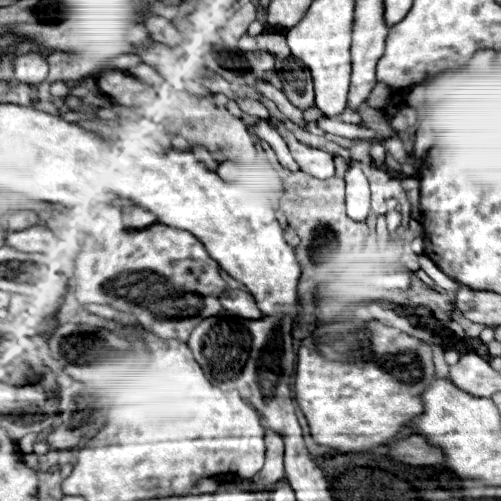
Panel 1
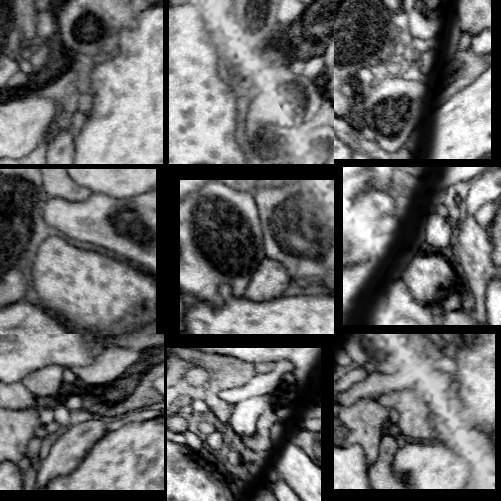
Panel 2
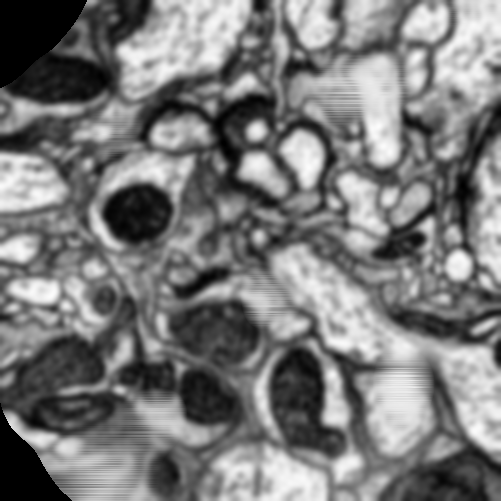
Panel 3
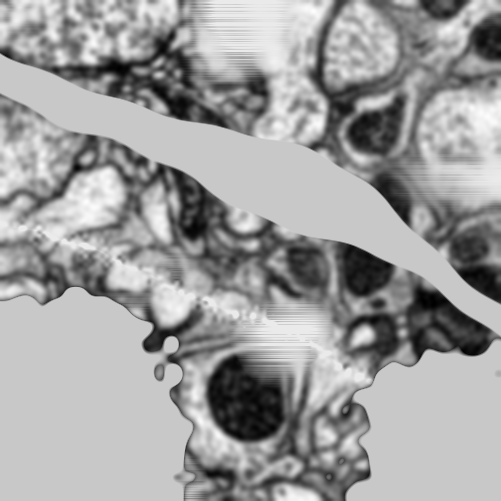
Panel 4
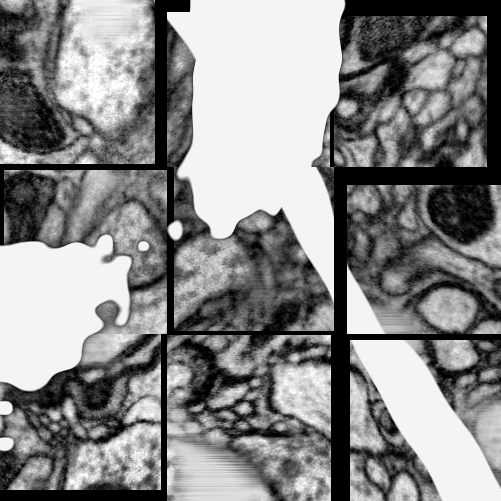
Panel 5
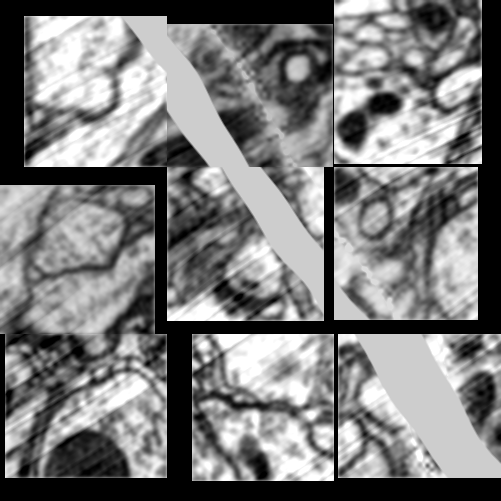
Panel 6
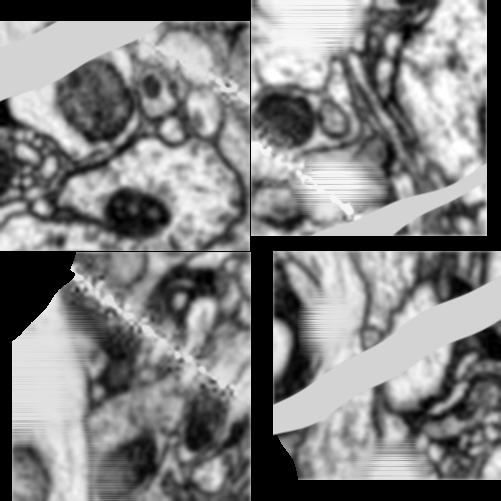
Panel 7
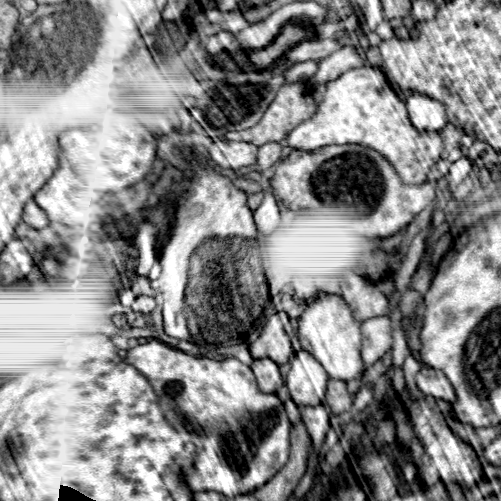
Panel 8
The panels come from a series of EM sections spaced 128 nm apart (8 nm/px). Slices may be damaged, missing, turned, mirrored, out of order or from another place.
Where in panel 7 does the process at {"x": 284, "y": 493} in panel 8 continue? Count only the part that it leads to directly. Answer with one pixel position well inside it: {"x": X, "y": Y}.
{"x": 237, "y": 143}

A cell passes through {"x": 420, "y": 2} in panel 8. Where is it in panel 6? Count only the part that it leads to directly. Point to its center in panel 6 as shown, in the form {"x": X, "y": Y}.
{"x": 450, "y": 59}

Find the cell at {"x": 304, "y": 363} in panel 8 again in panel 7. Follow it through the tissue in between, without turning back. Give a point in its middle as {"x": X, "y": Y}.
{"x": 204, "y": 109}

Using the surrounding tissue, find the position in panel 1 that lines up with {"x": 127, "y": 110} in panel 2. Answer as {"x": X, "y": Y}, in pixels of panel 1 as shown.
{"x": 198, "y": 469}

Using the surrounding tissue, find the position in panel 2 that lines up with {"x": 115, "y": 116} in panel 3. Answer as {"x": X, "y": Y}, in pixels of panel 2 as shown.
{"x": 471, "y": 240}

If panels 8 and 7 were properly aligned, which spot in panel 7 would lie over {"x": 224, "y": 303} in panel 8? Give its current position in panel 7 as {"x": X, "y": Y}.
{"x": 96, "y": 102}

